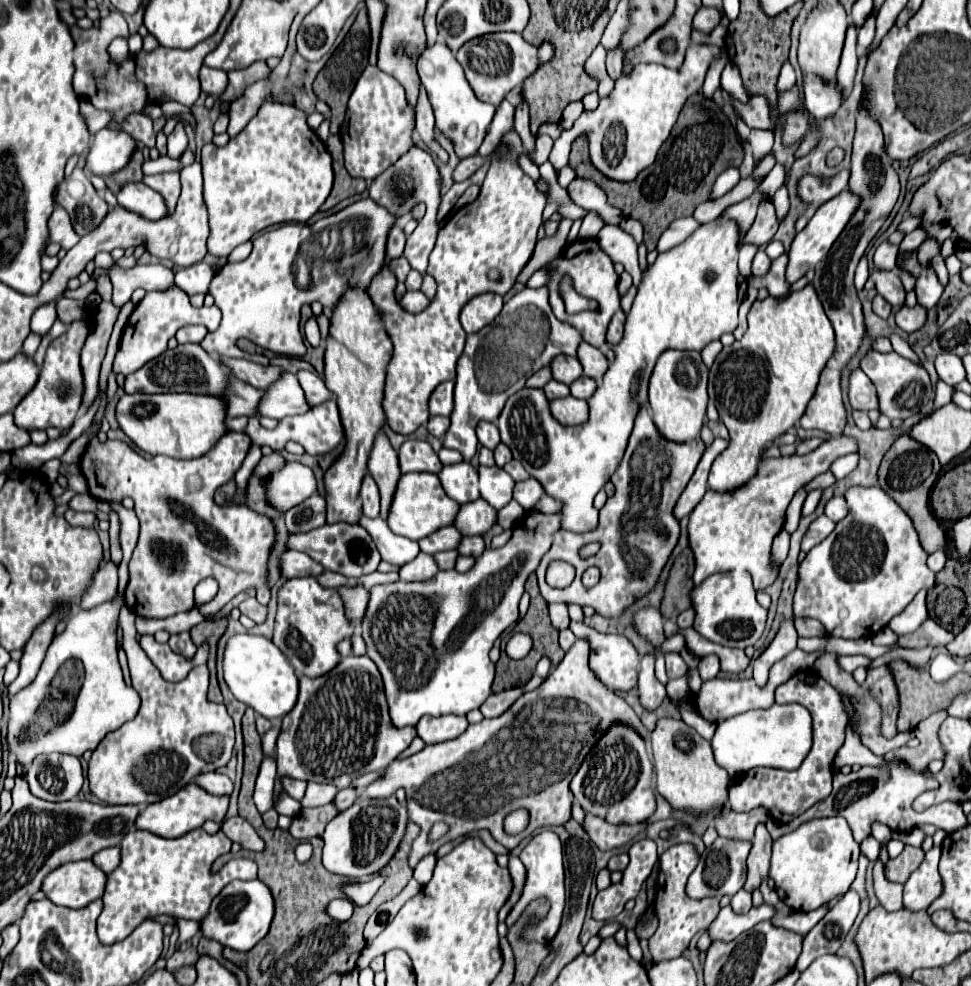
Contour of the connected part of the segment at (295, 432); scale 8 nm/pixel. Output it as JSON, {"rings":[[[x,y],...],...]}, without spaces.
{"rings":[[[330,400],[330,402],[324,402],[320,406],[314,406],[308,414],[302,414],[302,416],[288,416],[284,418],[278,428],[274,430],[266,430],[258,418],[250,418],[248,420],[248,426],[244,430],[254,444],[258,446],[270,446],[272,450],[284,450],[286,442],[298,442],[304,446],[304,450],[310,454],[310,456],[322,456],[322,454],[328,454],[332,452],[342,440],[344,440],[344,426],[342,426],[342,420],[340,420],[340,412],[338,412],[338,406],[336,406],[336,400]]]}

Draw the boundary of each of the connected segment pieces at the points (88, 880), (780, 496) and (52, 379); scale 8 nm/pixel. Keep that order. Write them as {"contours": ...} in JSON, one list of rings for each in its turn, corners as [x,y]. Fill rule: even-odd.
{"contours":[[[[80,860],[62,864],[50,872],[42,882],[42,890],[58,906],[84,908],[104,896],[106,880],[108,874],[96,868],[92,860]]],[[[852,436],[830,438],[806,456],[762,458],[758,476],[734,492],[718,494],[708,490],[702,502],[692,510],[688,524],[690,548],[694,550],[696,558],[694,584],[698,586],[698,582],[704,582],[704,578],[716,572],[734,570],[738,566],[752,574],[756,590],[764,590],[766,586],[774,584],[778,578],[778,566],[772,562],[772,540],[784,526],[784,512],[794,492],[818,474],[826,472],[836,458],[850,452],[858,452],[858,442]]],[[[86,308],[84,316],[80,320],[70,322],[66,332],[48,346],[36,386],[14,408],[14,420],[18,426],[38,428],[38,430],[46,430],[48,426],[54,426],[60,430],[70,428],[70,424],[74,422],[74,418],[82,406],[84,374],[80,370],[80,350],[92,330],[92,322],[94,322],[94,308]]]]}

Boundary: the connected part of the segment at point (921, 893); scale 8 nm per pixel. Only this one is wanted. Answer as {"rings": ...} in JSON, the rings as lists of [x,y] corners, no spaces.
{"rings":[[[933,846],[927,851],[922,864],[915,870],[904,884],[904,906],[908,910],[926,910],[944,890],[940,882],[938,864],[941,846]]]}

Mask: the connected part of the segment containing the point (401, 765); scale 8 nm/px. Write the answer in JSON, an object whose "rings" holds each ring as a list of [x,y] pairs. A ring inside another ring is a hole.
{"rings":[[[576,640],[576,644],[566,652],[564,660],[550,674],[550,678],[546,678],[536,690],[526,692],[522,698],[518,698],[510,706],[510,710],[506,710],[502,716],[490,718],[490,720],[484,718],[480,724],[470,724],[468,730],[464,734],[460,734],[456,740],[424,746],[424,750],[420,750],[418,754],[414,754],[406,760],[394,760],[386,768],[386,774],[362,792],[362,798],[366,798],[366,796],[368,798],[388,798],[400,786],[406,790],[410,820],[414,820],[422,828],[420,836],[412,844],[410,866],[416,866],[424,854],[436,852],[444,842],[454,840],[454,838],[468,834],[472,830],[486,828],[492,832],[492,836],[506,850],[514,850],[524,838],[532,836],[536,830],[546,828],[546,826],[560,826],[566,820],[570,820],[570,806],[574,800],[572,792],[570,792],[570,780],[576,774],[578,766],[582,764],[584,756],[590,752],[590,748],[596,744],[600,734],[612,722],[620,720],[620,722],[630,724],[648,742],[650,732],[642,726],[642,722],[638,720],[634,710],[624,702],[624,698],[620,698],[614,690],[608,690],[596,678],[596,674],[592,674],[592,668],[588,666],[588,650],[590,648],[588,648],[586,640]],[[516,808],[530,810],[530,826],[526,828],[526,834],[508,836],[502,830],[502,820],[504,820],[504,814],[508,814]],[[436,822],[446,822],[448,832],[442,838],[432,842],[428,838],[428,834]]]}

